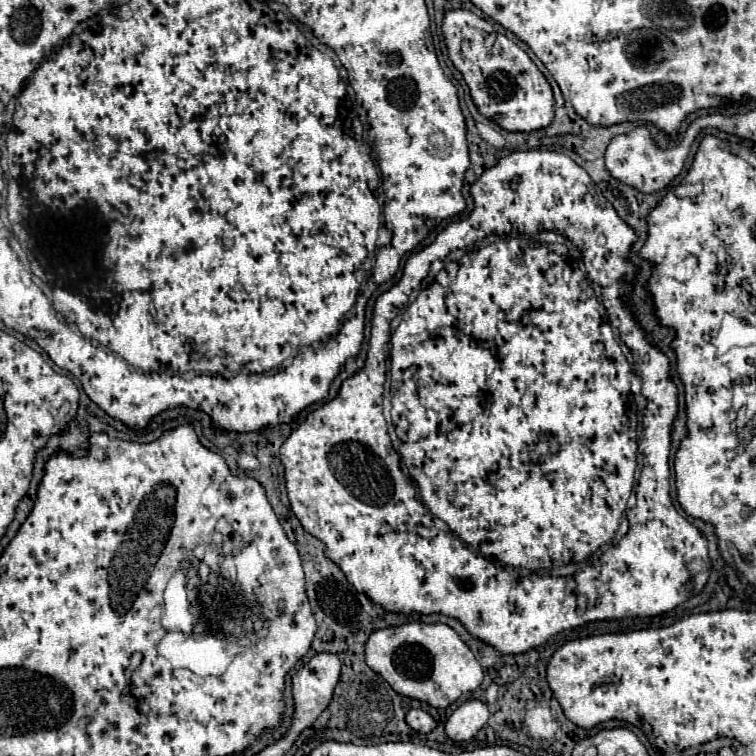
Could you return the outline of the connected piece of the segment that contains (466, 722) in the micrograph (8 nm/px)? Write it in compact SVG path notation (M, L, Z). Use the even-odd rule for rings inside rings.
M468 700L458 706L452 716L446 720L446 736L454 742L470 740L488 720L488 708L480 700Z

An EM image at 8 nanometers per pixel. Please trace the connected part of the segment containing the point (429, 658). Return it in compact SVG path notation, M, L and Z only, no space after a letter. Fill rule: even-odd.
M410 622L376 630L366 642L366 664L398 694L426 702L434 708L450 706L460 698L460 694L474 692L484 680L482 666L472 650L446 624Z

